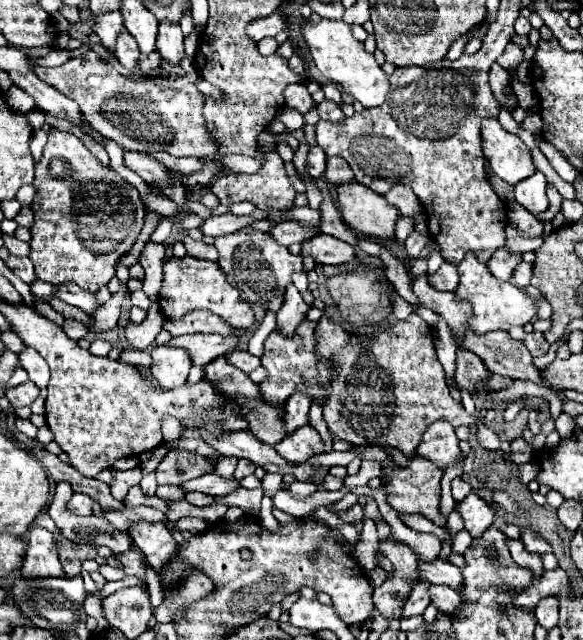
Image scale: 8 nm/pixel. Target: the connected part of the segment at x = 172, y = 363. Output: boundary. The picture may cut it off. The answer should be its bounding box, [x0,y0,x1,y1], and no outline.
[150,347,192,389]

